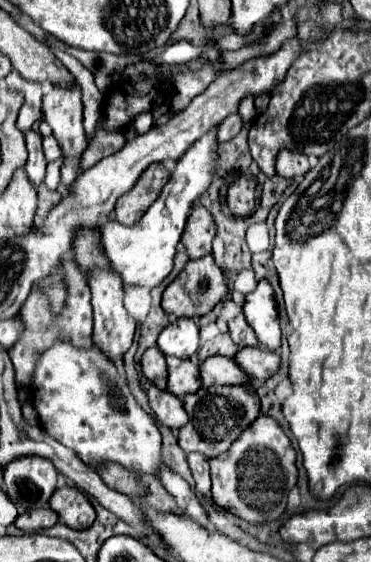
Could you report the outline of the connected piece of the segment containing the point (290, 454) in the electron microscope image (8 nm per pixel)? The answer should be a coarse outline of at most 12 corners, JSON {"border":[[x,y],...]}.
{"border":[[258,416],[210,458],[212,500],[248,522],[278,520],[296,450]]}

